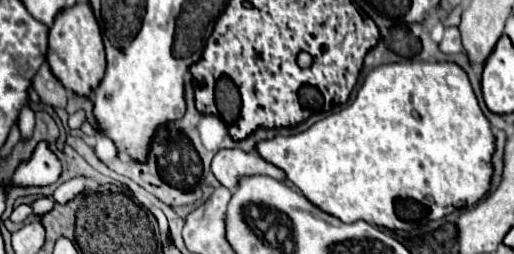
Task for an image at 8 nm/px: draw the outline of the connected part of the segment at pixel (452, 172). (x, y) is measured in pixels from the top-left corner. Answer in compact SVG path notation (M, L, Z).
M395 62L373 68L357 98L315 122L305 132L255 144L257 154L281 168L287 180L319 210L343 222L375 222L387 230L413 230L455 210L477 204L491 184L495 138L467 74L451 62Z

